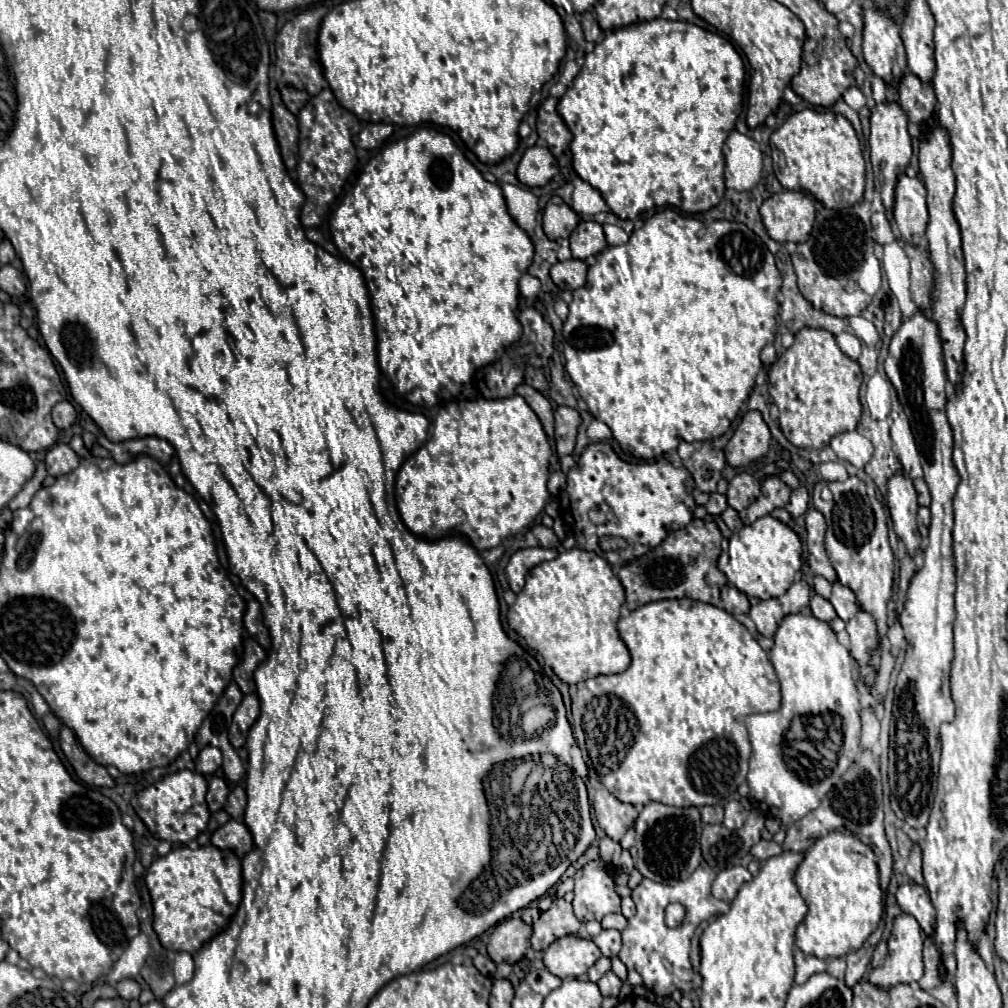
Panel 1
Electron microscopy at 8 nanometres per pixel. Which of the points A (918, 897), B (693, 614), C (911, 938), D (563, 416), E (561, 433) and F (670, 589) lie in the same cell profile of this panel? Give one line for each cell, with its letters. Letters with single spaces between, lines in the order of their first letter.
A
B
C
D E
F

